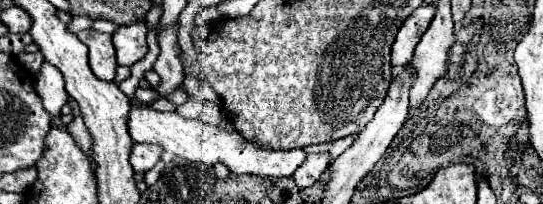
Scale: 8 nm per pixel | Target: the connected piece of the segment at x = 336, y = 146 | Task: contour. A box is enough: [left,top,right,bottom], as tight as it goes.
[304,134,358,159]

